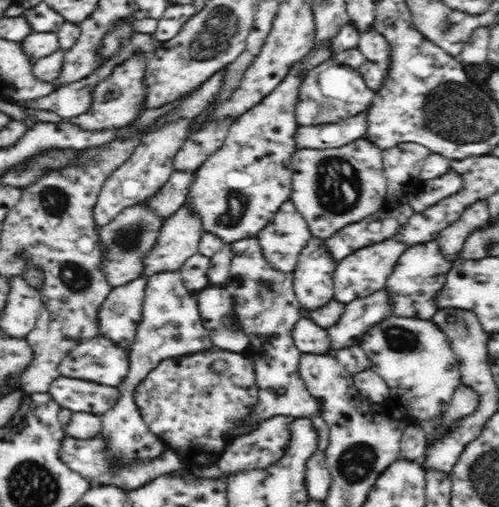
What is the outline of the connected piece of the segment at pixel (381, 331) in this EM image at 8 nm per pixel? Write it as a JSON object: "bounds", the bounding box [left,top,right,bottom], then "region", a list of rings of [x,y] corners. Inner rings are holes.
{"bounds":[360,316,462,423],"region":[[[391,316],[388,319],[376,323],[366,334],[364,334],[363,339],[361,340],[360,346],[361,349],[365,350],[369,361],[371,362],[370,369],[375,373],[378,373],[385,379],[387,385],[390,387],[391,397],[397,399],[399,402],[399,408],[402,409],[411,420],[415,420],[416,423],[420,423],[423,420],[429,420],[438,416],[441,412],[444,412],[451,401],[454,391],[462,384],[461,383],[461,374],[458,366],[458,359],[455,355],[455,352],[451,349],[449,345],[449,337],[447,337],[443,330],[440,330],[438,326],[434,324],[431,320],[422,320],[421,318],[401,318],[396,316]]]}

